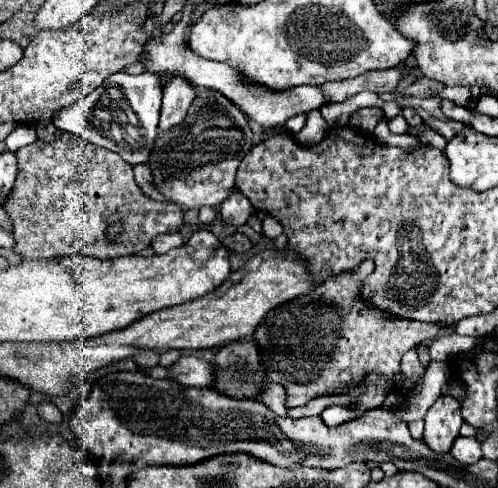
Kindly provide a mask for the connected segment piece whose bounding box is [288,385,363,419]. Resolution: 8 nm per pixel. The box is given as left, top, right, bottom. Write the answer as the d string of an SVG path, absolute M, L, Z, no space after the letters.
M357 385L347 394L339 393L317 397L316 399L310 400L306 405L292 408L288 417L299 419L302 417L317 416L320 415L326 407L335 404L345 404L362 393L363 387L361 385Z

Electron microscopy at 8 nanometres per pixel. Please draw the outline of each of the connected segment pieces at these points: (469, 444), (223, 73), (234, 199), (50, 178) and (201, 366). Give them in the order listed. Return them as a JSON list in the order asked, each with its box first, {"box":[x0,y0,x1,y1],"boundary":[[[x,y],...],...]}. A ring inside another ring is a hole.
[{"box":[450,437,482,463],"boundary":[[[458,437],[458,441],[454,441],[452,451],[450,451],[460,463],[476,463],[478,459],[482,459],[482,451],[480,451],[480,443],[474,437]]]},{"box":[140,13,328,127],"boundary":[[[184,13],[184,17],[174,25],[174,29],[170,33],[164,33],[158,39],[148,39],[142,45],[140,63],[142,63],[144,71],[154,73],[158,77],[168,73],[172,77],[184,77],[196,87],[216,89],[222,95],[226,95],[230,101],[234,101],[242,109],[242,113],[248,115],[248,119],[256,121],[262,127],[284,125],[290,117],[294,117],[298,113],[308,113],[312,109],[318,109],[322,103],[328,103],[328,99],[322,95],[320,87],[300,85],[294,89],[286,89],[282,93],[274,93],[272,89],[262,89],[260,85],[250,83],[250,79],[242,77],[242,73],[238,73],[238,69],[234,69],[232,65],[226,65],[222,61],[202,59],[196,53],[190,53],[190,47],[184,43],[184,31],[188,29],[188,25],[190,25],[190,13]]]},{"box":[220,189,252,225],"boundary":[[[232,189],[228,199],[220,203],[220,217],[230,225],[244,225],[252,211],[250,201],[240,193],[240,189]]]},{"box":[4,131,184,259],"boundary":[[[62,131],[54,141],[36,139],[34,143],[18,149],[18,177],[12,187],[10,199],[4,205],[16,237],[16,251],[22,259],[48,259],[48,257],[70,257],[90,255],[98,259],[138,255],[150,247],[152,239],[162,233],[176,233],[180,229],[184,211],[174,203],[158,203],[144,197],[138,183],[134,181],[132,167],[114,151],[90,145],[72,133]],[[124,221],[124,233],[116,243],[106,241],[106,225]]]},{"box":[168,357,212,387],"boundary":[[[180,357],[168,367],[170,377],[188,387],[210,387],[212,385],[212,365],[196,357]]]}]

